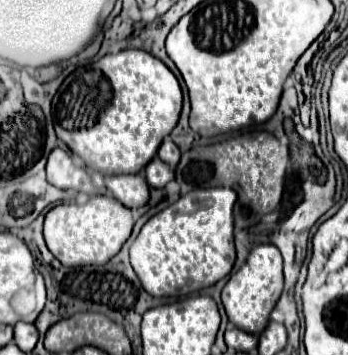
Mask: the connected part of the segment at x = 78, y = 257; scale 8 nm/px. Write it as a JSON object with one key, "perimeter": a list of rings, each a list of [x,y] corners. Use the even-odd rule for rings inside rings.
{"perimeter":[[[93,195],[87,203],[63,203],[53,207],[45,215],[45,243],[49,251],[65,267],[82,267],[86,265],[103,265],[113,255],[119,253],[121,245],[127,241],[133,229],[131,209],[119,205],[115,197]]]}

